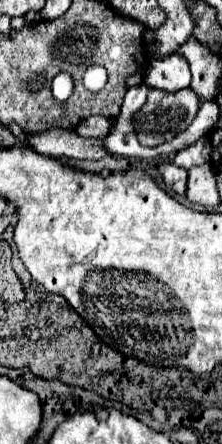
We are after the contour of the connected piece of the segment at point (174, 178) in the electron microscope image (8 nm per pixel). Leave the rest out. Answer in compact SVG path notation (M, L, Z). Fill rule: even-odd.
M163 163L161 177L163 177L165 185L171 187L175 193L179 193L179 195L185 193L185 187L187 187L187 171L185 169L177 167L175 163Z

